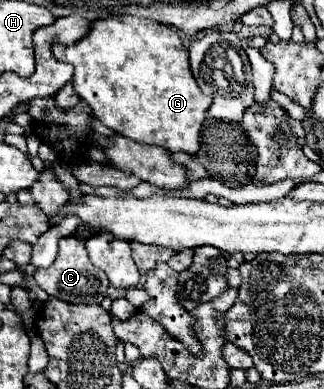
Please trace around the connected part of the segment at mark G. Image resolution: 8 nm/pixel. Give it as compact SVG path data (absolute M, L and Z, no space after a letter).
M108 16L92 24L88 36L80 42L62 48L54 46L54 56L60 62L68 62L74 66L74 90L86 100L92 108L92 114L108 128L116 130L116 134L126 136L140 144L154 144L168 152L186 152L196 154L200 148L200 128L206 120L206 110L212 104L212 98L204 96L190 72L188 52L172 26L156 24L148 18L136 16Z

